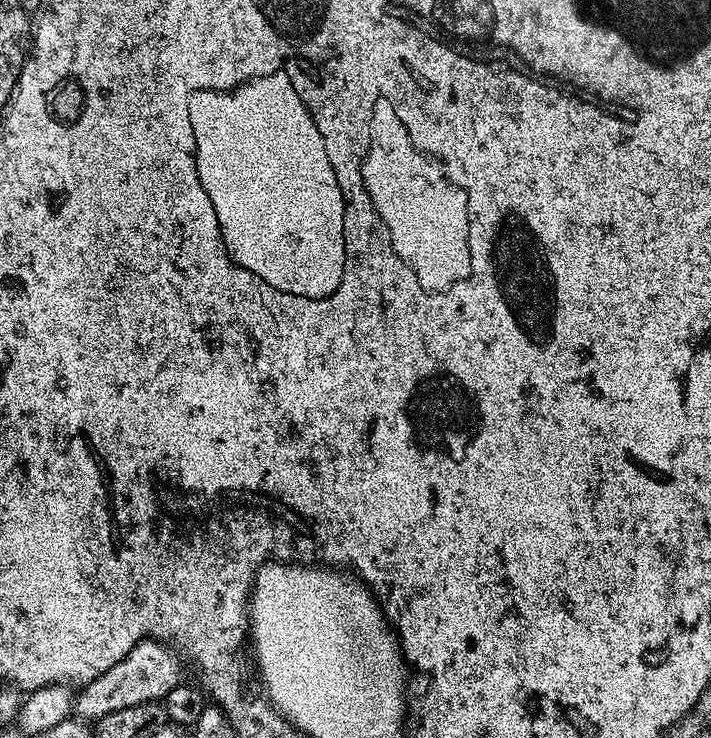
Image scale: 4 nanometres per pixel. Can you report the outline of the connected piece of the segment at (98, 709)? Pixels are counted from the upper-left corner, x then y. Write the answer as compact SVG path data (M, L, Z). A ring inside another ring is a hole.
M139 640L122 658L122 662L114 662L106 674L98 674L90 683L83 685L74 698L74 712L85 722L99 722L106 714L114 714L118 710L130 710L130 706L155 704L163 701L174 686L185 679L181 657L167 643L158 640Z

